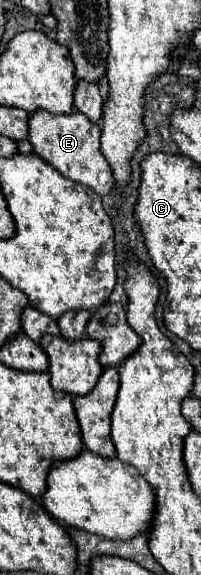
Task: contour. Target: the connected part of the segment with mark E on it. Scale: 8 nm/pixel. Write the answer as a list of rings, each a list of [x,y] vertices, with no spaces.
[[[44,109],[30,115],[30,135],[28,141],[34,147],[34,153],[40,155],[46,163],[50,163],[54,169],[58,169],[64,177],[90,187],[100,197],[108,195],[114,187],[114,175],[100,153],[100,127],[94,125],[94,133],[90,135],[90,119],[84,117],[84,113],[74,111],[70,115],[52,115]]]

